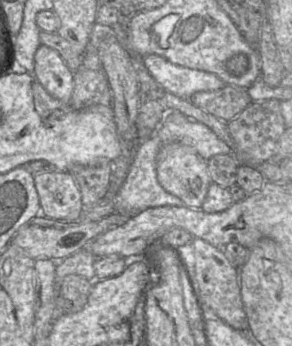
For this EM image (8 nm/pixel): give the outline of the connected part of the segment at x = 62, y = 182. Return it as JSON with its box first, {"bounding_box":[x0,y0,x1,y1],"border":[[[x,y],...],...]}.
{"bounding_box":[34,171,83,222],"border":[[[69,171],[34,174],[41,212],[47,218],[74,222],[81,218],[83,204],[78,184]]]}

